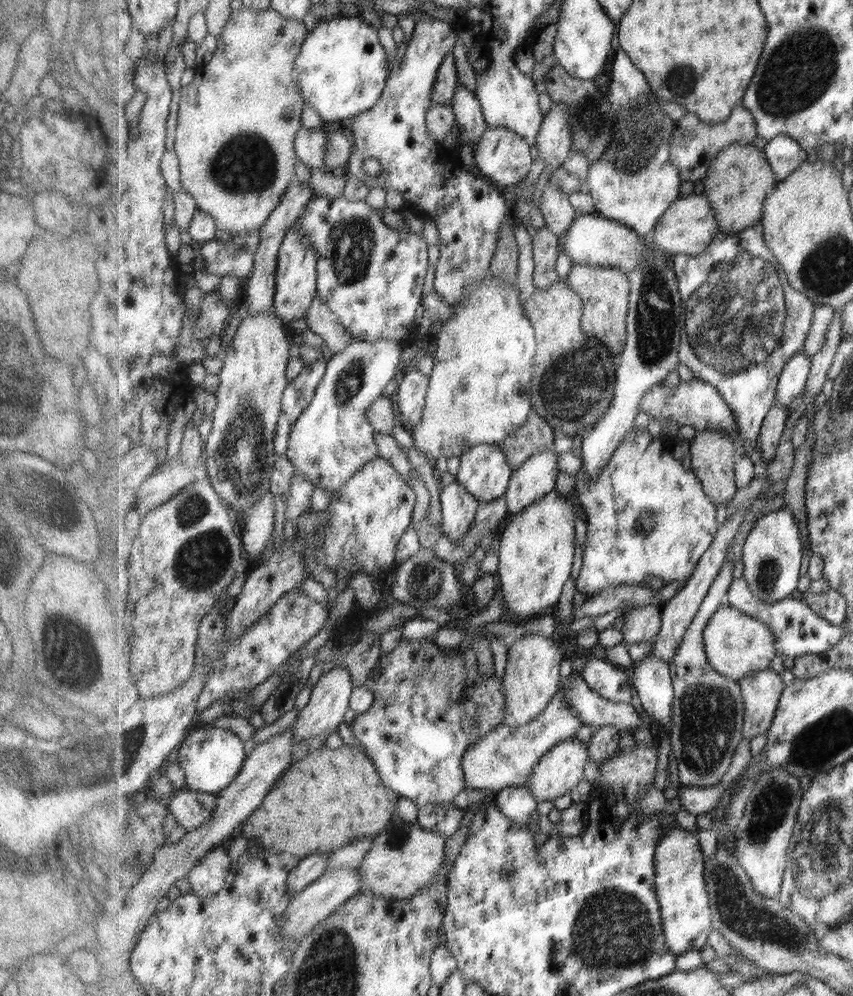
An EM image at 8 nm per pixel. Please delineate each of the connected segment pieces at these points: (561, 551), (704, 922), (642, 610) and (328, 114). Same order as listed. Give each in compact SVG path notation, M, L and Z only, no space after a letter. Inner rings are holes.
M554 490L546 498L534 502L523 512L512 516L505 529L499 533L499 565L495 572L508 612L520 618L522 623L538 618L541 612L549 610L560 601L563 589L571 578L573 560L575 560L576 517L579 517L579 514L573 505Z
M679 827L668 829L662 836L655 853L656 862L656 889L658 892L658 900L662 906L663 929L667 938L667 948L675 957L685 955L691 951L700 951L714 928L713 912L711 911L711 898L707 883L705 883L706 862L701 846L699 846L699 838L695 835Z
M653 605L640 606L623 614L625 623L622 627L624 642L644 644L655 642L662 630L663 607Z
M343 16L318 22L307 35L305 43L302 44L302 52L297 56L295 73L298 78L297 86L306 105L316 110L325 122L341 120L346 124L351 118L372 109L382 98L389 78L389 60L374 26L359 16Z

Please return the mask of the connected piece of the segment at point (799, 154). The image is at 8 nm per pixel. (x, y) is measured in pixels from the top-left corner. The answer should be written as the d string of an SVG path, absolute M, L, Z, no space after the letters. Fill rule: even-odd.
M786 134L772 137L765 145L764 153L779 181L785 180L807 161L806 150Z

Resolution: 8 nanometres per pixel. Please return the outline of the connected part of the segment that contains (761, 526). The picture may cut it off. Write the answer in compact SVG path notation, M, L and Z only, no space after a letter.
M788 508L768 512L757 519L753 530L749 532L743 545L743 576L750 589L763 602L773 604L791 597L798 588L801 578L801 560L803 560L803 542L797 520Z

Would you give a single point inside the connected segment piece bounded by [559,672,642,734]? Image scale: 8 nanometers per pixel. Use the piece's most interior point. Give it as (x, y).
(596, 711)

